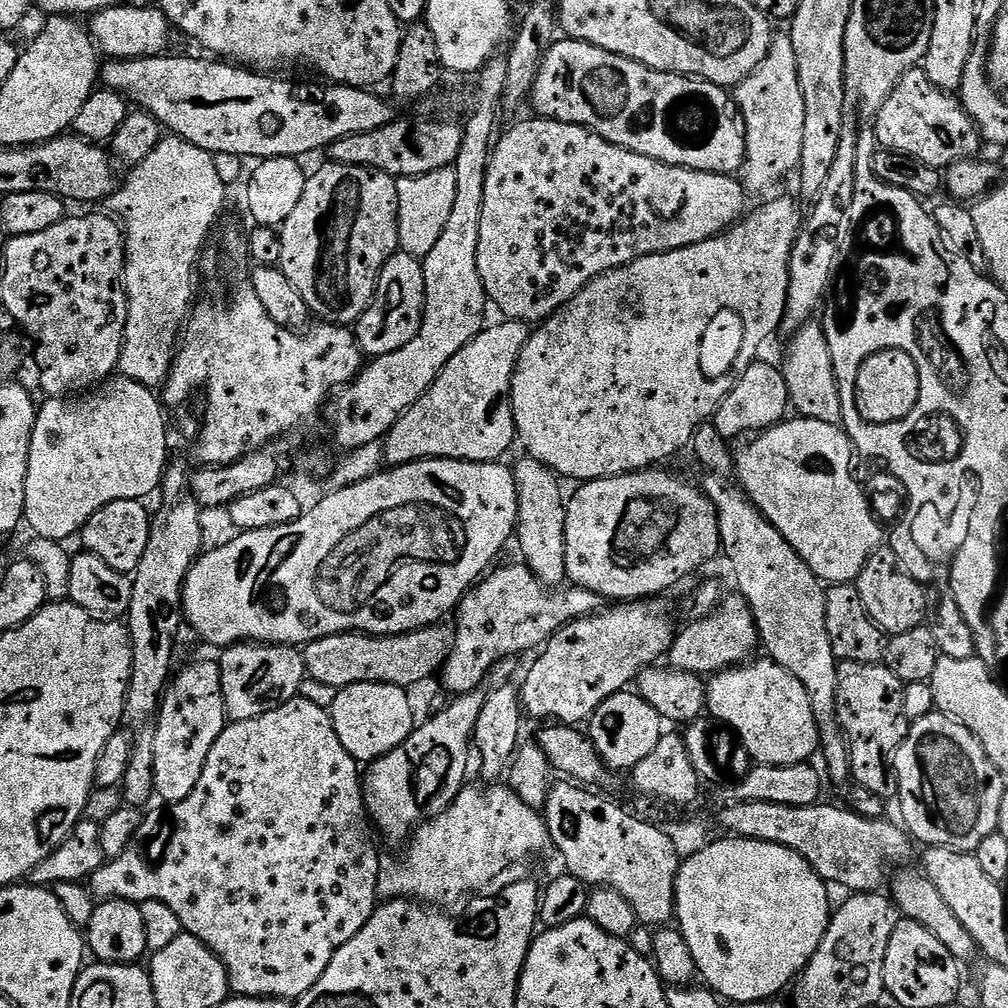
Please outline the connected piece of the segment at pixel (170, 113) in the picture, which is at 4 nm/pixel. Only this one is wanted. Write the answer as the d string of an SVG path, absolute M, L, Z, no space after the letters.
M165 54L163 56L147 56L146 58L138 58L137 60L114 60L109 59L107 63L103 65L102 68L102 84L107 91L110 92L118 92L123 94L137 109L146 111L156 119L156 121L163 126L171 135L181 136L186 142L190 142L194 146L198 146L202 150L206 150L207 152L215 154L217 157L223 158L223 156L256 156L255 159L257 161L261 160L273 160L274 158L282 158L283 156L291 156L293 158L305 158L304 156L308 156L311 152L316 152L319 150L327 150L329 146L331 146L334 142L338 142L342 138L346 138L347 136L353 136L354 134L366 134L370 130L378 130L382 126L386 126L387 124L391 124L394 119L394 113L392 113L392 108L387 104L386 101L383 100L382 97L379 96L379 91L369 90L367 88L352 88L349 84L333 84L331 82L319 82L320 84L291 84L288 80L279 80L279 75L276 74L261 74L256 70L249 70L244 66L237 66L232 62L221 62L216 58L208 58L212 60L199 60L196 56L172 56L173 54Z

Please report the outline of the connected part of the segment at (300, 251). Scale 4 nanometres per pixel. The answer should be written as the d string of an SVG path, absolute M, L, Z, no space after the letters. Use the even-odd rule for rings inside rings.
M328 162L304 181L302 198L278 229L282 242L279 269L294 282L313 317L329 324L355 325L370 306L382 266L400 248L396 180L376 168Z

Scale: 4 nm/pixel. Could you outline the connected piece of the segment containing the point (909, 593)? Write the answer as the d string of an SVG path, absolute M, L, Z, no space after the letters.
M881 546L862 566L860 577L854 582L858 590L858 598L862 598L862 606L866 606L866 614L879 626L881 632L888 636L906 634L906 630L921 627L929 619L930 604L925 585L919 584L901 565L898 554L894 554L891 546Z

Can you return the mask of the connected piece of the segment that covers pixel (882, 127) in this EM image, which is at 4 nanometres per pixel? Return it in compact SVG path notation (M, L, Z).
M923 67L911 68L894 86L890 98L882 106L882 110L874 113L874 127L876 130L876 142L881 149L898 154L906 154L926 162L932 168L947 170L951 164L957 164L959 160L970 160L977 155L976 152L982 145L980 129L972 121L972 115L964 109L964 105L951 92L943 92L930 78L926 78Z

